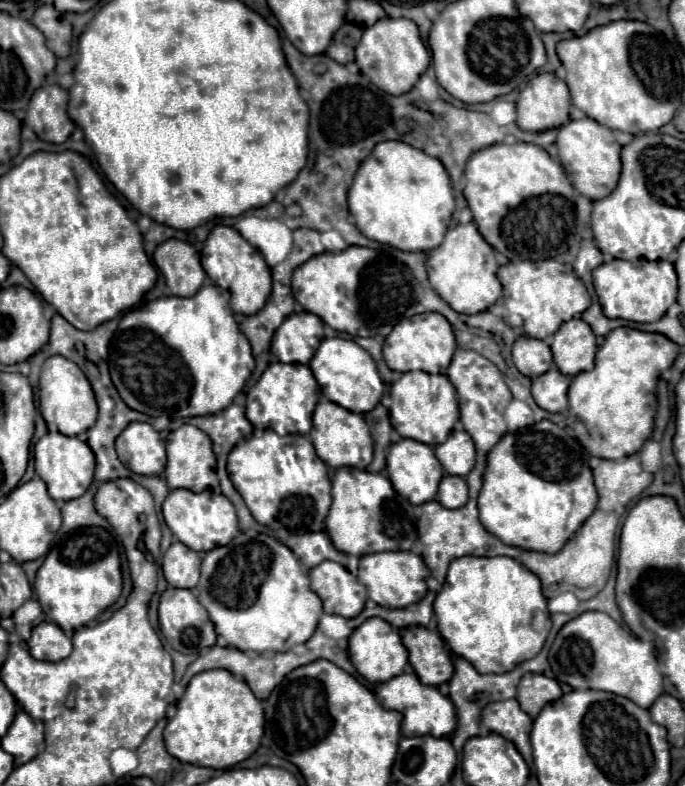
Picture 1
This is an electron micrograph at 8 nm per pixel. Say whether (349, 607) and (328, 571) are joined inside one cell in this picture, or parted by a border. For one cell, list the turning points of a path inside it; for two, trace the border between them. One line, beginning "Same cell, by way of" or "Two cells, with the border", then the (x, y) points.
Same cell, by way of (355, 608), (343, 577)

